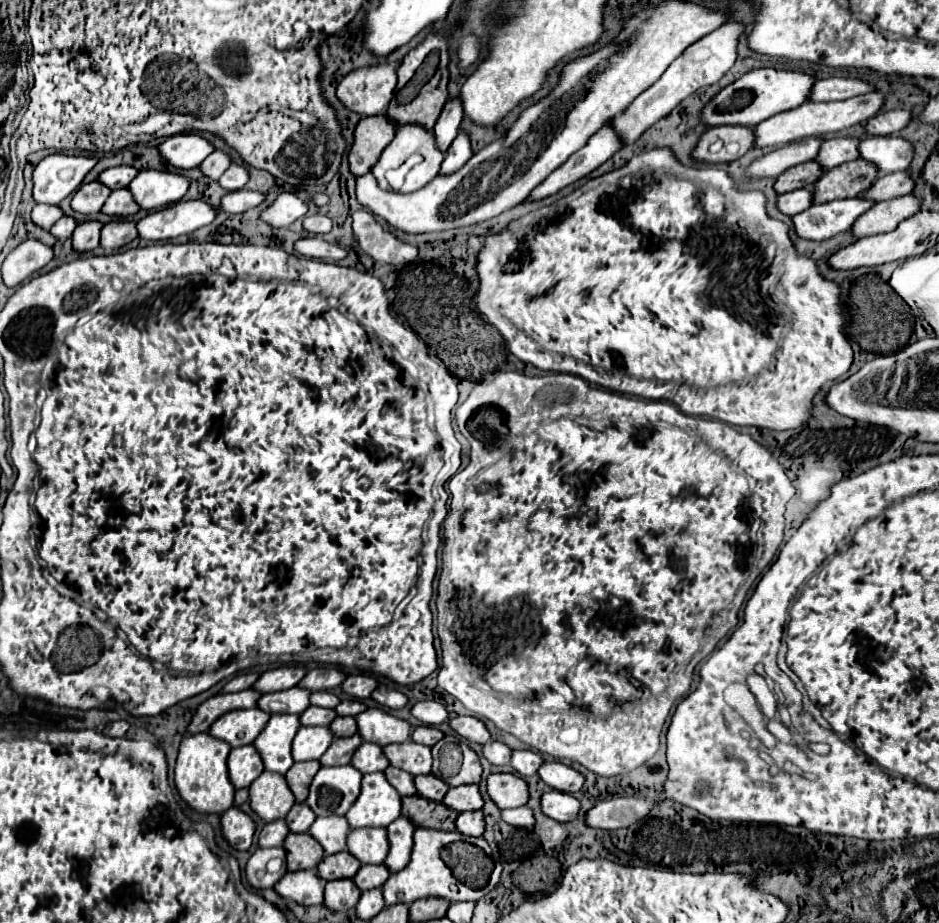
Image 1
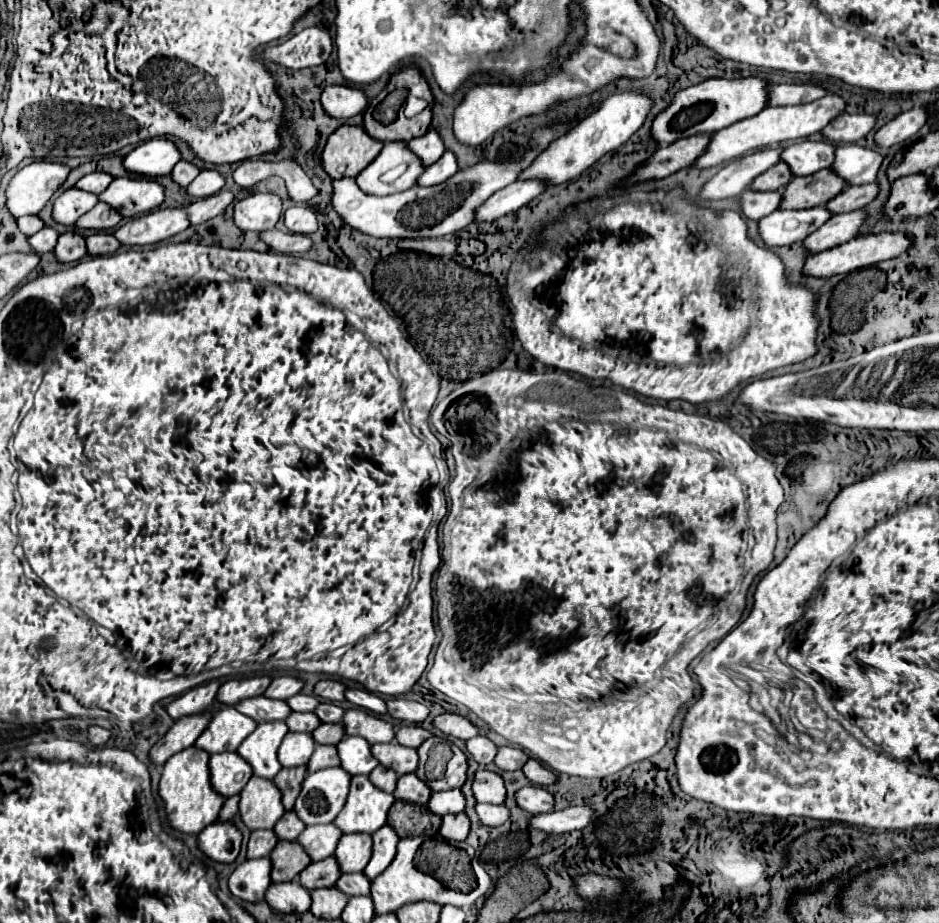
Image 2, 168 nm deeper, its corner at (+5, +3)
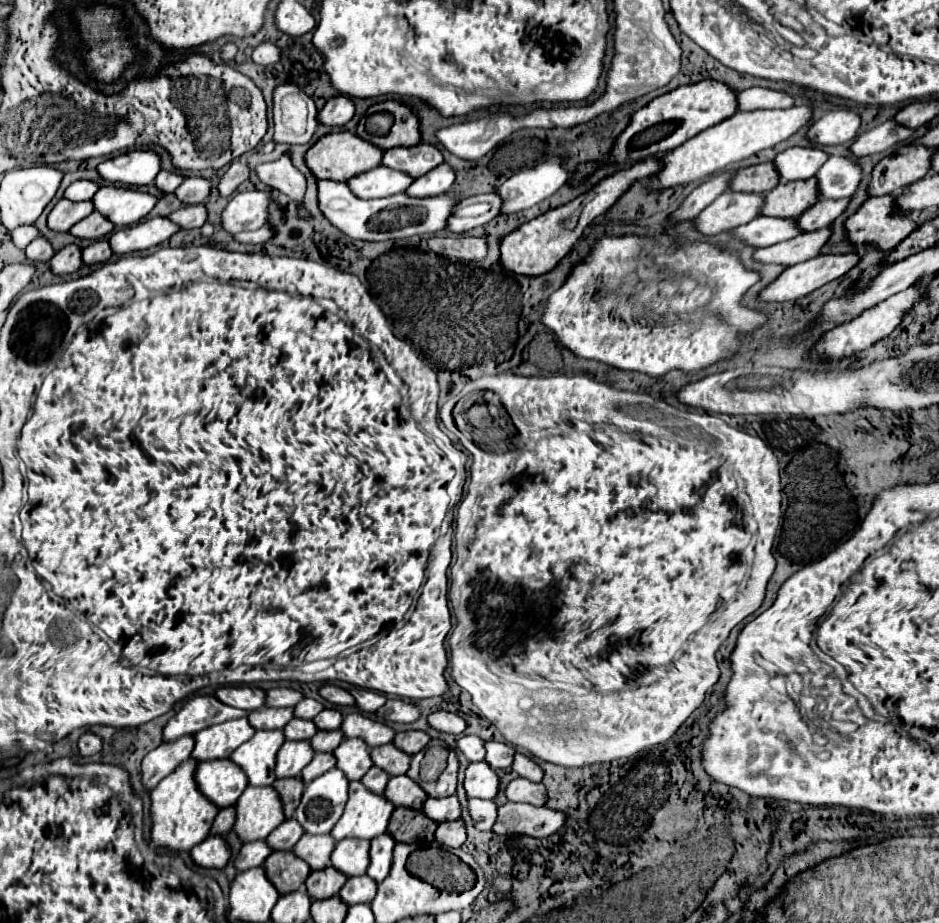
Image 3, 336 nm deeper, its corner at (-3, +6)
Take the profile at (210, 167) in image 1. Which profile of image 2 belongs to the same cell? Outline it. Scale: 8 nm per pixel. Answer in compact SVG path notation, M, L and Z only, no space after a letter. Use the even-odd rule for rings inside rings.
M182 160L182 162L178 162L178 164L174 166L172 178L174 178L180 186L188 186L188 184L198 176L198 172L200 172L200 166L196 166L194 162Z

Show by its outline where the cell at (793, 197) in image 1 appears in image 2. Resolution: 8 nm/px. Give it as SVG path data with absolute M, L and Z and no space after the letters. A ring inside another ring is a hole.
M746 190L740 194L740 204L742 204L742 212L746 218L750 220L760 220L768 214L772 214L774 210L778 210L780 202L782 202L782 192L754 192L754 190Z

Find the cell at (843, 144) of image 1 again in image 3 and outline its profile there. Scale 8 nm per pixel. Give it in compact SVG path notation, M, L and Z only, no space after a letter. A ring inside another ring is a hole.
M790 147L776 155L774 167L782 183L804 181L816 175L818 167L828 159L822 149L816 147Z

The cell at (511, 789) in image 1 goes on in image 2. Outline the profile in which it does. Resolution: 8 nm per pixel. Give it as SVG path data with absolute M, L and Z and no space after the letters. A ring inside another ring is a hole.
M478 770L474 776L472 792L476 796L476 802L490 802L490 804L504 804L506 800L506 786L500 774Z

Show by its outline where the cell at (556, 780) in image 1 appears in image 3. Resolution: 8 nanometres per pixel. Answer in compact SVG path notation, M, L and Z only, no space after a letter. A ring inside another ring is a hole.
M516 753L514 755L514 763L512 763L512 769L520 775L520 777L524 777L524 779L530 779L530 781L542 781L542 769L532 761L532 759L528 759L526 755L522 755L522 753ZM532 773L538 773L538 775L532 775Z

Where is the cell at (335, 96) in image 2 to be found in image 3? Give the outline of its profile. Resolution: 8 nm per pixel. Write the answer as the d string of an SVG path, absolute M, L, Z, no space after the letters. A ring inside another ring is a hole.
M332 97L328 103L318 111L318 123L328 127L342 127L346 125L354 115L354 103L346 97Z

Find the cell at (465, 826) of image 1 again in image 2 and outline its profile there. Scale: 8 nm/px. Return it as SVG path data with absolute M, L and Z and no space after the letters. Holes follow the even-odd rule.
M466 812L442 816L440 836L444 840L448 840L448 842L462 842L462 840L466 840L468 832L470 832L470 818L466 816Z

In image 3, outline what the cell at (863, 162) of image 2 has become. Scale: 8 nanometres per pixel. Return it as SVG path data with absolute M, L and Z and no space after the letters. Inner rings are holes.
M830 157L814 179L818 185L818 199L844 199L858 189L862 169L852 157Z

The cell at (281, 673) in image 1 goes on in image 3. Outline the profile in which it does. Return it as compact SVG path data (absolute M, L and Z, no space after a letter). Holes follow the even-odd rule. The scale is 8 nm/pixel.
M228 685L220 687L216 693L216 699L244 711L256 711L264 705L264 691L258 687L248 687L248 685Z

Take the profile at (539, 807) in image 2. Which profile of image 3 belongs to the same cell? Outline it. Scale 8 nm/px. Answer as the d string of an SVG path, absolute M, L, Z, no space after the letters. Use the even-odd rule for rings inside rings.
M522 777L510 781L506 785L506 799L508 801L520 801L530 805L544 805L546 803L546 787L542 783L526 781Z

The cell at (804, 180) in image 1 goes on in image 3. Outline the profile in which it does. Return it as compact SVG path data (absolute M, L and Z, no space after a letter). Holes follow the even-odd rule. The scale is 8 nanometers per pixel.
M760 163L738 169L730 179L730 189L742 193L766 195L766 191L772 191L778 185L778 181L780 179L774 169L774 163Z

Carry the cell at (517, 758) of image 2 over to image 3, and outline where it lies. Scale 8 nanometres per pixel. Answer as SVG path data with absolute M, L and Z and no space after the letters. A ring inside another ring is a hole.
M486 741L484 743L486 755L484 761L492 767L492 769L504 769L510 767L512 759L514 759L514 749L506 743L498 743L498 741Z

